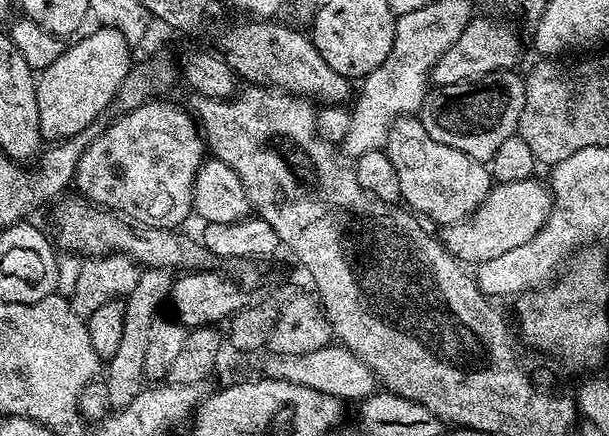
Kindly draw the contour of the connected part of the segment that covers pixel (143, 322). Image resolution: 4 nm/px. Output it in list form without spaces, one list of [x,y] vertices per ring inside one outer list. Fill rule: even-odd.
[[[145,268],[140,270],[140,281],[136,281],[136,289],[124,300],[124,330],[120,336],[120,346],[115,355],[104,367],[104,378],[108,385],[108,401],[111,408],[121,409],[132,405],[136,397],[144,390],[147,382],[144,373],[144,356],[148,350],[149,330],[152,321],[158,318],[162,303],[169,298],[173,287],[173,274],[165,268]]]

